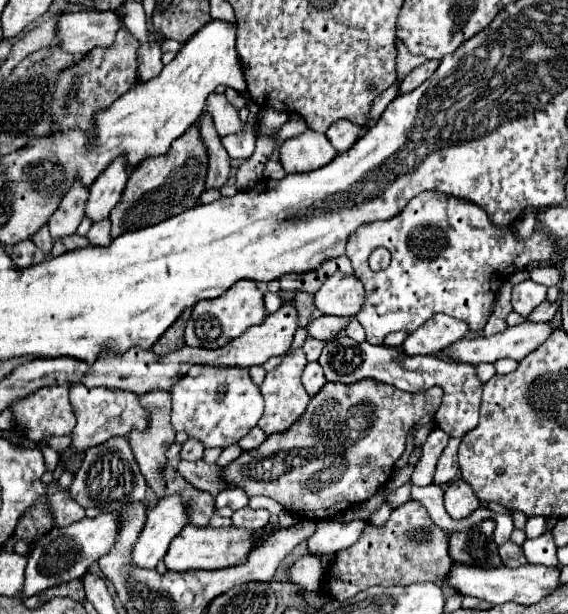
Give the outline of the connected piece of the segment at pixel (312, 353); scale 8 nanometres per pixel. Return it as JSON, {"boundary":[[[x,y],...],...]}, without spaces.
{"boundary":[[[308,339],[306,343],[304,343],[304,353],[306,353],[306,357],[308,357],[308,361],[318,361],[318,357],[320,357],[320,353],[322,353],[322,349],[324,349],[324,345],[326,343],[322,343],[322,341],[316,341],[316,339]]]}

